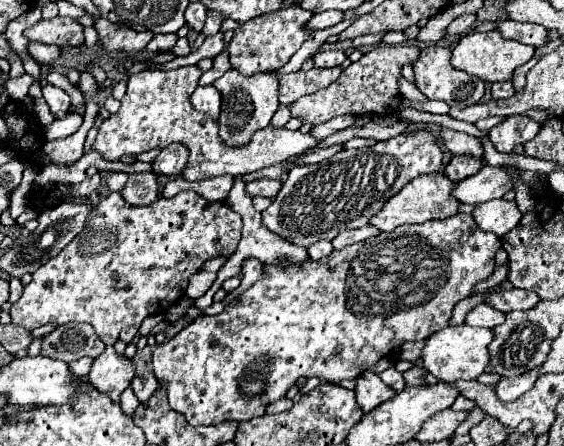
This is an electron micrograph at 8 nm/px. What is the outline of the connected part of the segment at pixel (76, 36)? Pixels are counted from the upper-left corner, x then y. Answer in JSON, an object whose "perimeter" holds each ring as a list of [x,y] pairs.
{"perimeter":[[[50,18],[50,20],[40,20],[38,24],[30,26],[24,36],[28,40],[36,40],[42,44],[54,44],[58,48],[66,46],[82,46],[84,44],[84,26],[76,18]]]}

